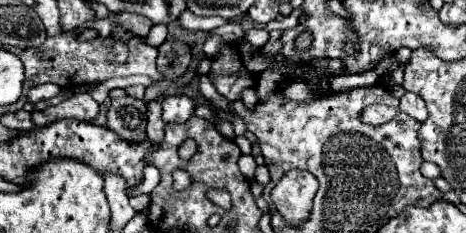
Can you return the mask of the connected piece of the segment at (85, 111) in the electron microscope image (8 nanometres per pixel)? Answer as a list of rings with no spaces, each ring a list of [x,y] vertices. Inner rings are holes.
[[[76,93],[68,99],[64,99],[60,105],[48,107],[44,111],[32,113],[32,119],[38,127],[50,125],[58,119],[82,119],[82,121],[94,121],[100,113],[100,105],[92,99],[90,93]]]

